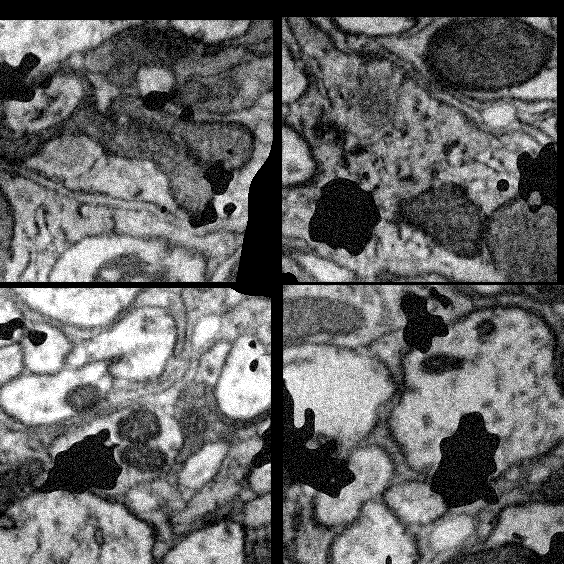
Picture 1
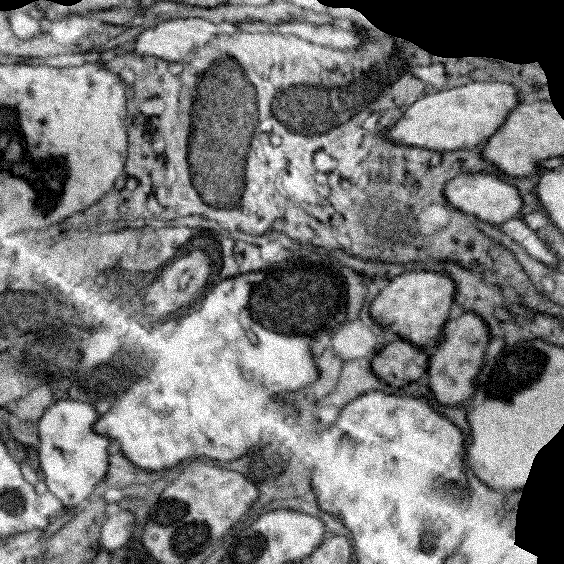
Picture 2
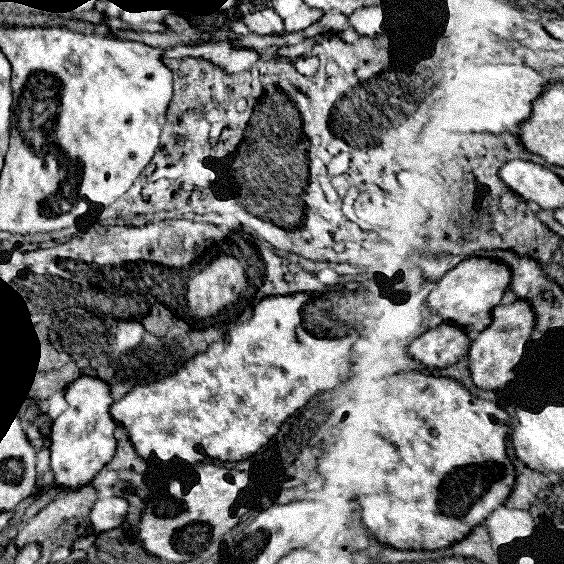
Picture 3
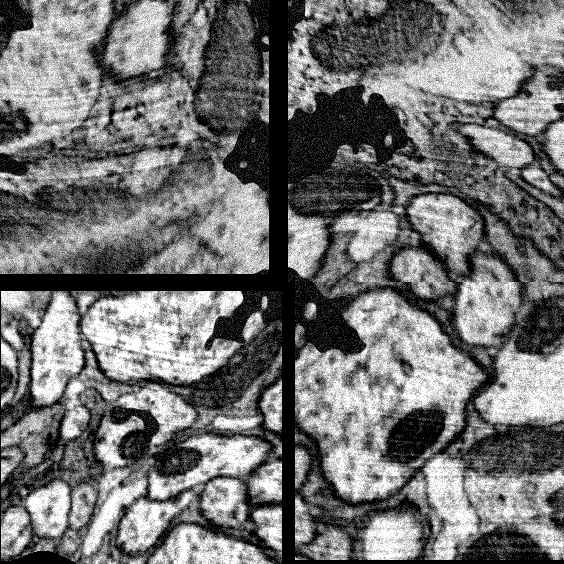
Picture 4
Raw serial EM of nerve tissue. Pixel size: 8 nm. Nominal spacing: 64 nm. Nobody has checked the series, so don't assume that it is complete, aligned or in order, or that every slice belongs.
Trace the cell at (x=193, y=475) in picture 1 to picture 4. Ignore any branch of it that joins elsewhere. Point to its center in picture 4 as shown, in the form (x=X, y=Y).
(x=73, y=425)

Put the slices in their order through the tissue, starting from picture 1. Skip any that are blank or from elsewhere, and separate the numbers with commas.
1, 2, 3, 4

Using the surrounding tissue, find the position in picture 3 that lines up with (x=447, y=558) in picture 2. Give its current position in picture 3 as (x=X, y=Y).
(x=479, y=528)

